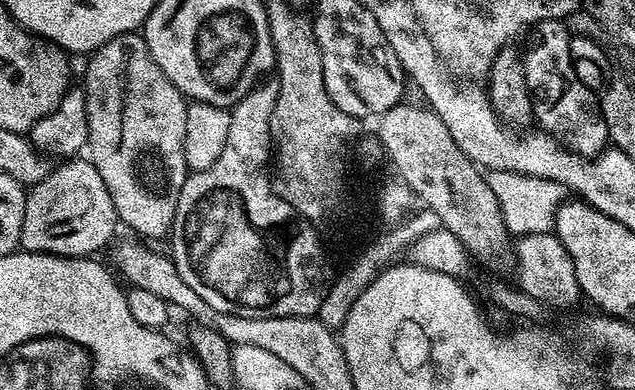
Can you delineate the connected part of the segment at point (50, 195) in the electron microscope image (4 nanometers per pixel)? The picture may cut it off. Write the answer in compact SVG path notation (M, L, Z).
M68 159L53 168L46 179L27 190L28 202L26 215L22 219L22 239L20 249L25 253L53 253L56 257L91 258L115 235L118 230L118 218L114 211L114 199L110 199L110 191L106 191L106 183L102 183L102 175L94 168L91 160Z

